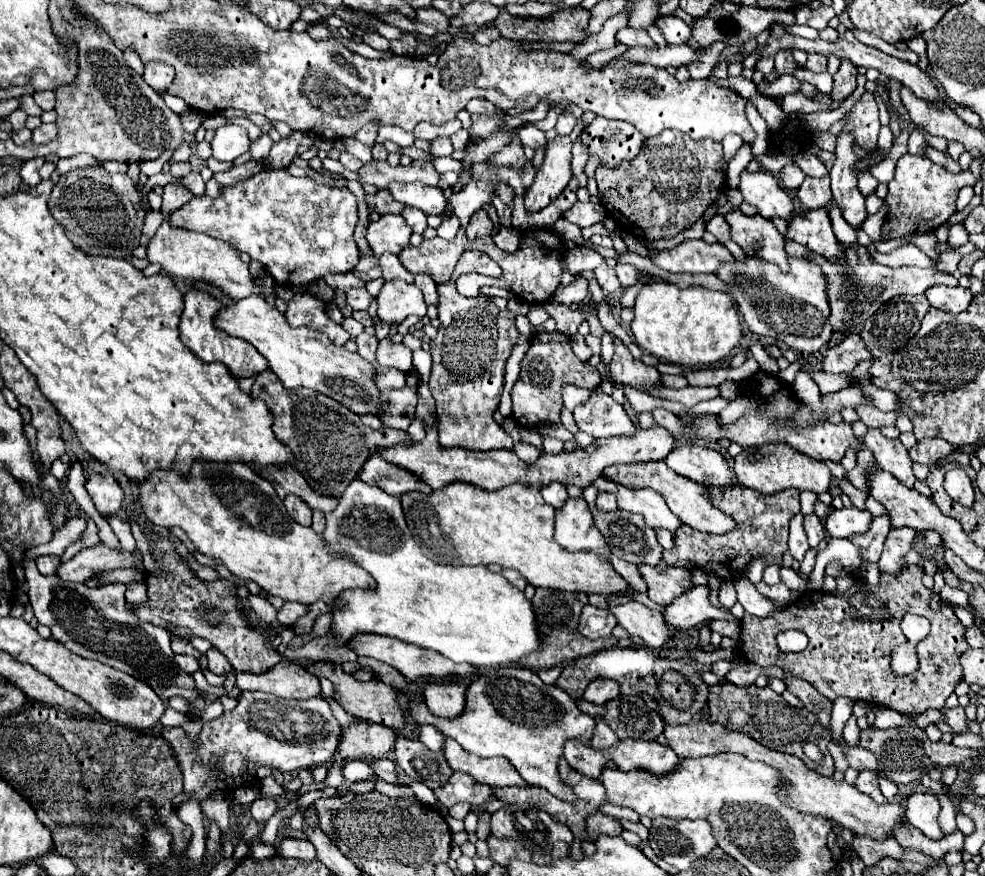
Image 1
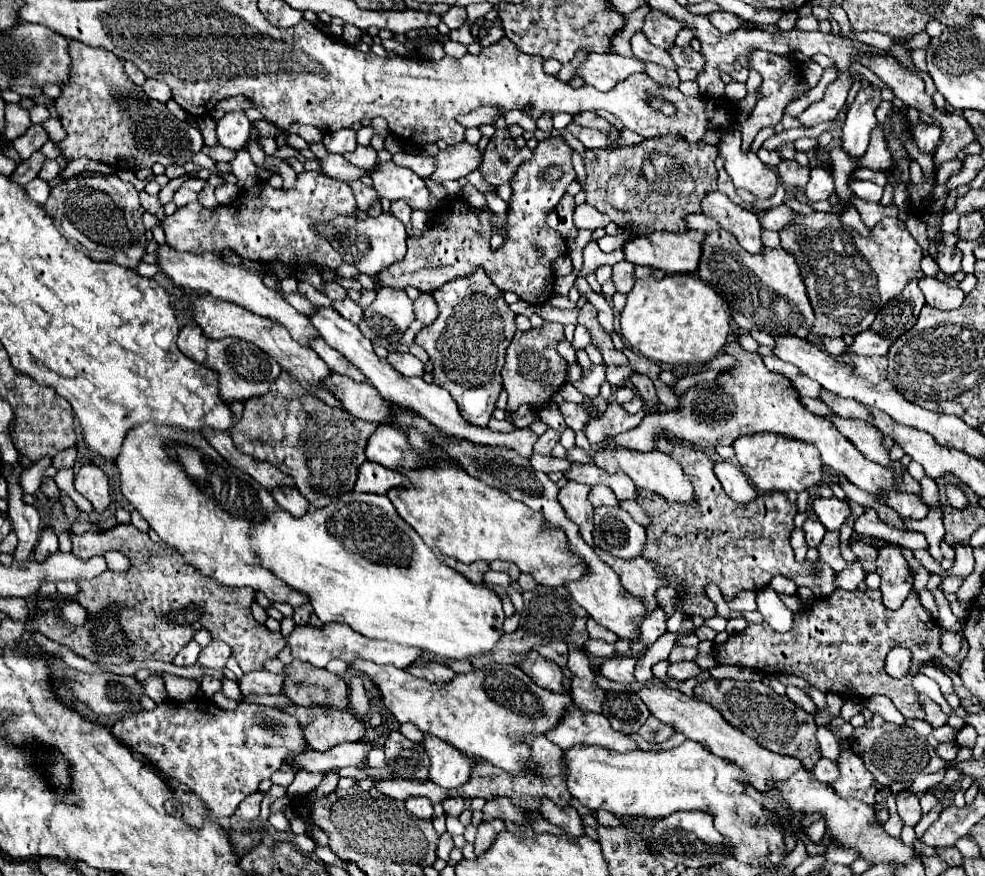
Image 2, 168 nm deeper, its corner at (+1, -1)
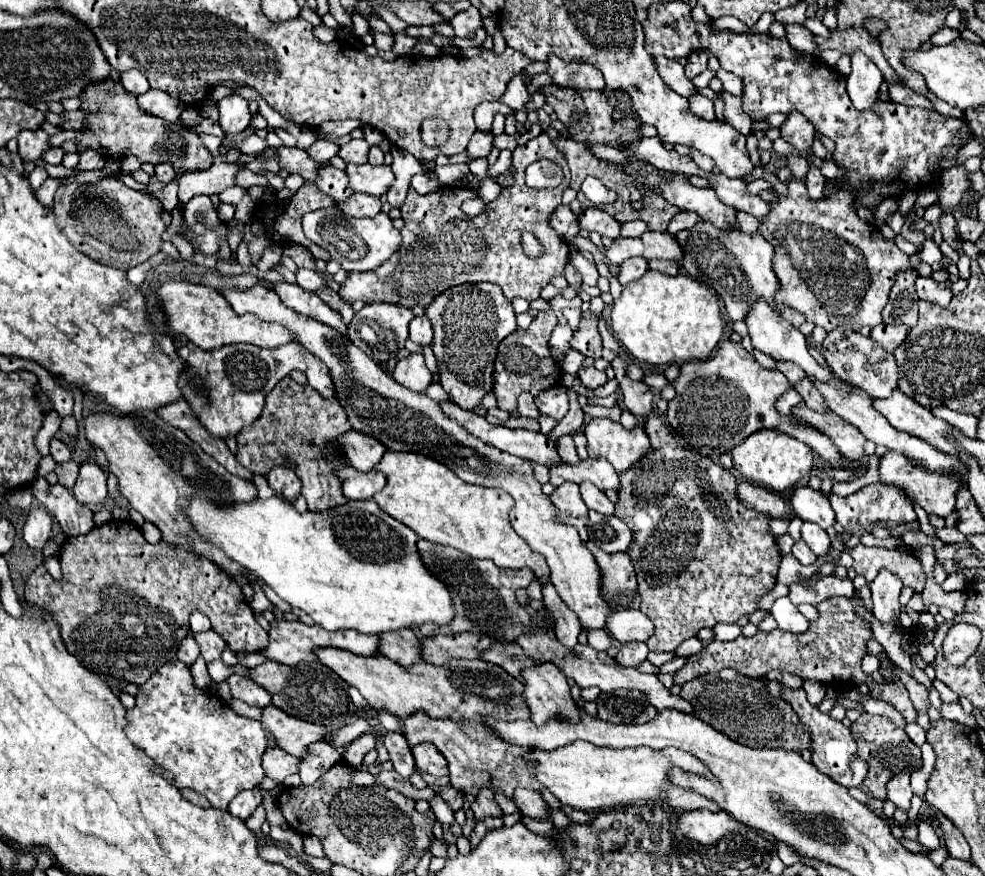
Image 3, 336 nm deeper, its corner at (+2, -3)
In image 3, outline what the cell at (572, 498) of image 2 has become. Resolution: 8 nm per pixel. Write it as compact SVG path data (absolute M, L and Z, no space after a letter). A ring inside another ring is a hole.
M564 483L556 487L556 491L550 495L552 503L558 509L558 521L574 525L580 533L580 539L588 541L588 507L582 503L580 489L576 483Z

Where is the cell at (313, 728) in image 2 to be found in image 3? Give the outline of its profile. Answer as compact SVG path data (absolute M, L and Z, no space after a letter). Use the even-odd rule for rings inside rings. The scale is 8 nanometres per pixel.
M274 705L262 709L262 725L274 735L278 747L282 747L294 757L306 757L308 747L318 741L326 741L334 745L332 733L324 725L286 715L282 709Z

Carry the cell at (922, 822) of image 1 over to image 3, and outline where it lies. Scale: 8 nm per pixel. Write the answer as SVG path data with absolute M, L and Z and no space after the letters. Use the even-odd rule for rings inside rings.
M900 773L890 779L886 785L888 789L888 799L902 811L910 809L910 799L912 799L912 787L910 787L910 773Z

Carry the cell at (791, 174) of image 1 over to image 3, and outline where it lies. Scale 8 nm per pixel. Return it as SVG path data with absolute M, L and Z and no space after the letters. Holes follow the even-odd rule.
M792 153L792 155L788 157L788 169L792 171L792 177L804 179L804 177L806 177L806 171L810 171L810 163L808 163L808 159L806 159L804 155Z

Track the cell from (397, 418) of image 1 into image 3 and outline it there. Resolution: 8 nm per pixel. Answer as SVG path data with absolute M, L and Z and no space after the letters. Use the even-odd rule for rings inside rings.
M186 343L184 347L178 349L178 355L188 361L188 365L196 375L202 375L204 395L198 395L194 389L186 385L190 379L190 371L180 379L182 389L190 407L202 421L202 425L214 437L220 437L220 439L224 439L226 435L236 435L244 425L254 423L254 419L258 419L258 415L262 413L266 395L292 369L300 369L308 377L308 383L322 397L334 399L334 381L330 379L330 371L326 369L326 365L314 355L310 355L306 349L302 351L302 345L298 347L296 343L282 345L276 349L260 349L256 345L222 345L210 351L204 351L194 343Z

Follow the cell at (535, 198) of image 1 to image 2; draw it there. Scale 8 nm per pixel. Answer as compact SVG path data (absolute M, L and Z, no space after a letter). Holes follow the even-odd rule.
M551 137L539 141L533 149L533 157L515 171L511 179L511 201L507 205L507 225L505 225L505 241L499 249L491 249L489 239L493 235L493 213L489 207L473 207L463 198L443 201L433 213L433 221L427 231L419 237L407 237L407 255L403 261L393 263L391 267L377 273L373 281L377 287L395 287L405 289L407 285L433 293L447 281L455 281L459 277L473 275L479 267L491 277L491 281L501 291L513 291L523 301L531 305L543 305L553 293L553 271L551 261L567 253L567 241L559 237L553 229L547 227L547 215L565 195L569 183L575 181L575 169L571 165L571 147L565 145L563 139ZM549 165L559 165L563 169L563 177L549 185L541 179L541 173ZM465 208L465 211L463 211ZM541 249L541 251L539 251Z

